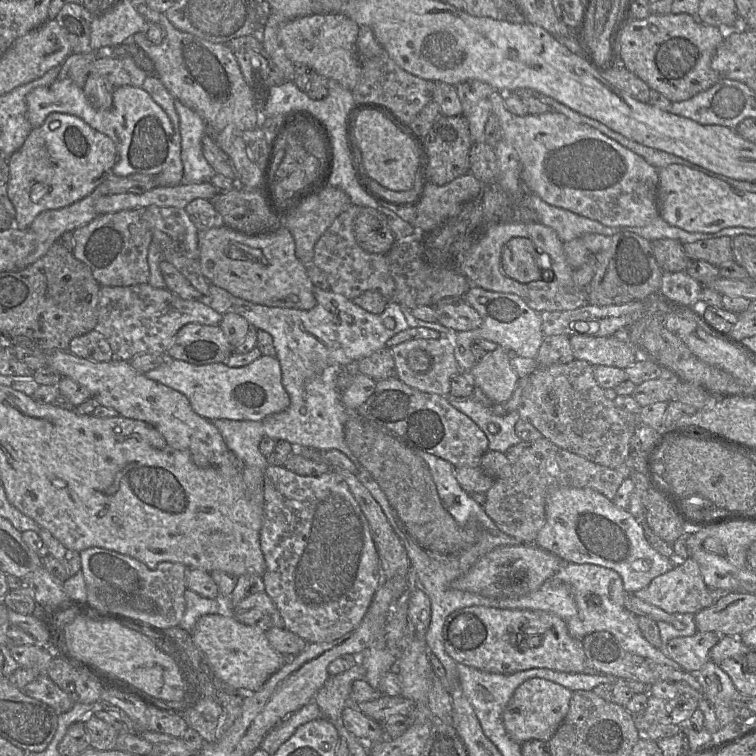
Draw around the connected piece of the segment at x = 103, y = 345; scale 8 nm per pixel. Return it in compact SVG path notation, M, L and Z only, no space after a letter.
M96 329L73 338L68 351L91 362L110 362L116 359L104 335Z

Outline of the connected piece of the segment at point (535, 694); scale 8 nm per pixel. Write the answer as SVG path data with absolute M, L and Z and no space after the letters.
M527 680L515 690L502 714L507 733L520 744L528 740L548 742L568 713L572 694L571 690L550 680Z

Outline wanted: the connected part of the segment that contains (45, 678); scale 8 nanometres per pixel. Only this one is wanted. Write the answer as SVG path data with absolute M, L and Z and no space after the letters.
M39 675L24 687L23 692L27 696L47 704L58 715L69 711L75 704L71 697L60 689L48 675Z

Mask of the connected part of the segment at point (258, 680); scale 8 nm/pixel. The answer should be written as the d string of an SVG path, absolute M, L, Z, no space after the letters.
M233 614L204 615L196 622L191 635L213 674L242 693L259 690L288 660L271 646L266 631L240 623Z

